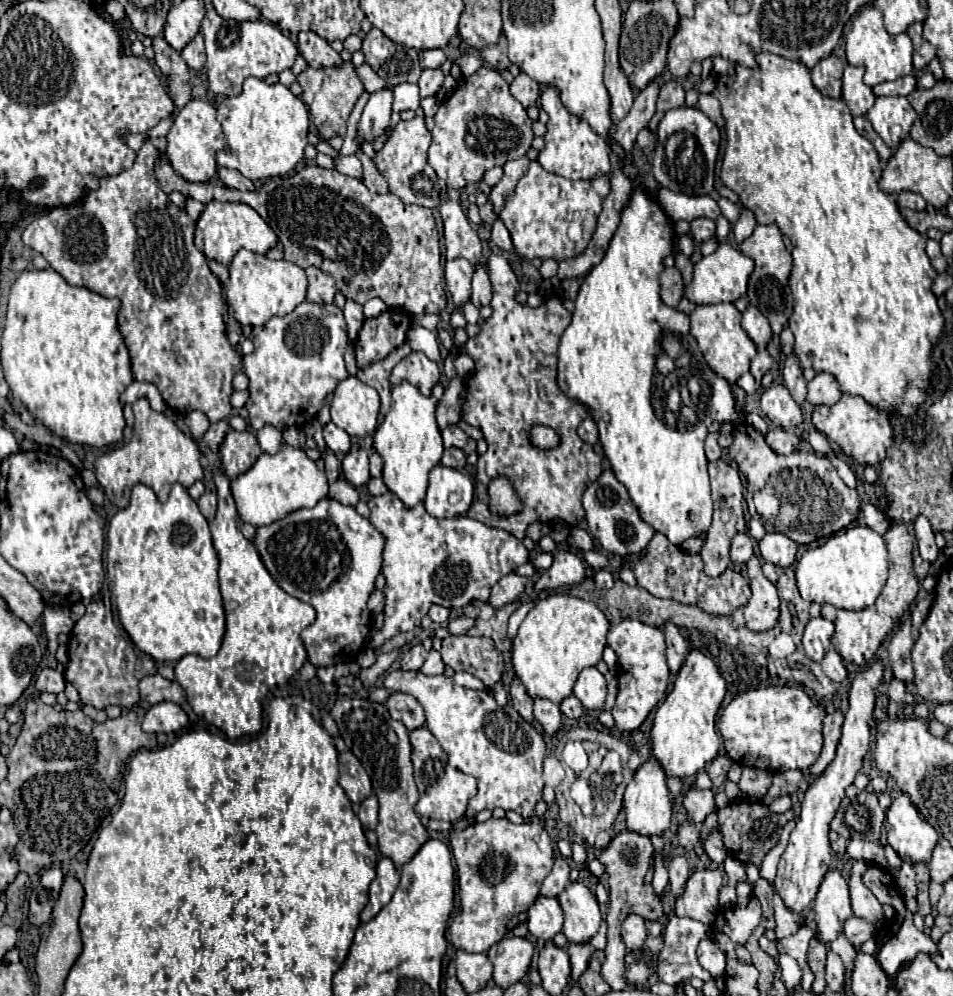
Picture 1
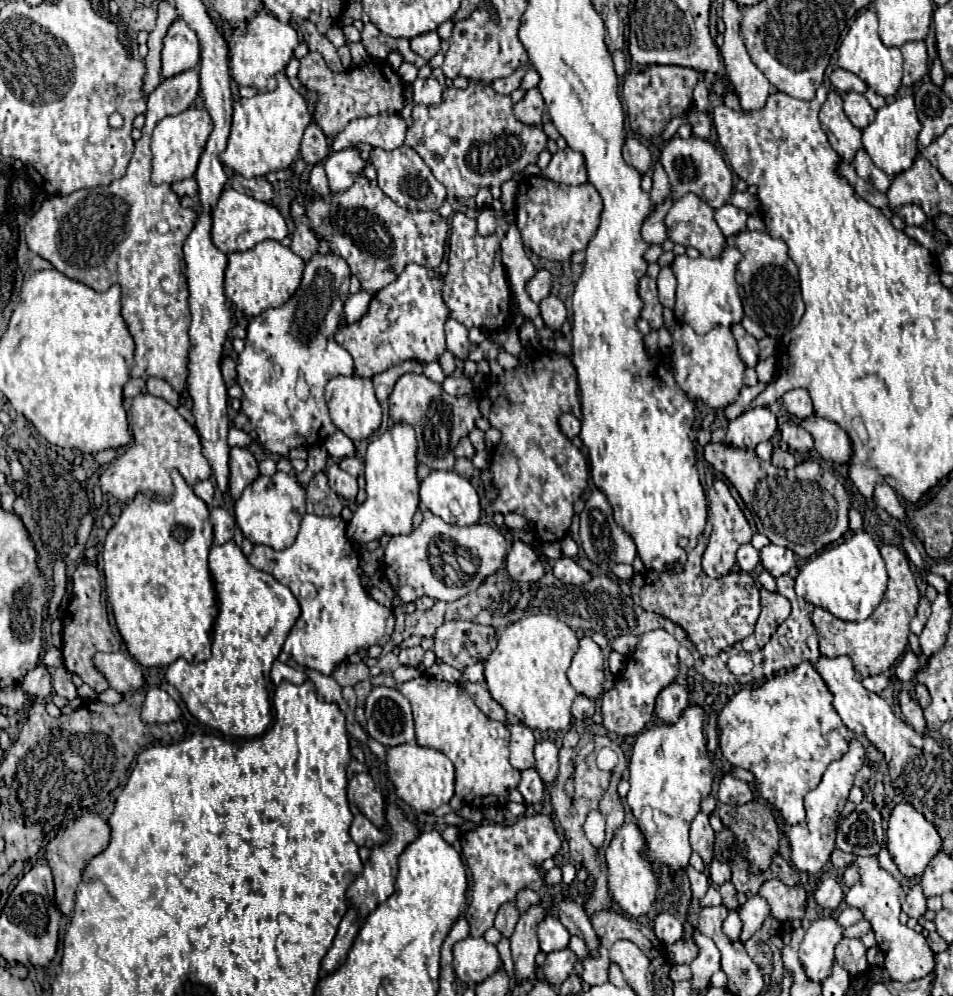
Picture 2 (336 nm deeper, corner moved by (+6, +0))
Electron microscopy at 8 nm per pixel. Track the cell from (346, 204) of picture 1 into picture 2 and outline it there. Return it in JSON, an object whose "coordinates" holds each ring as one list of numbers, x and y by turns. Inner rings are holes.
{"coordinates":[[360,176,348,190,330,192,328,196,312,194,306,202,306,218,316,238,326,240,330,252,348,262,350,272,370,296,394,282,410,262,436,268,444,256,448,234,446,220,436,212,410,212,396,206,364,176]]}

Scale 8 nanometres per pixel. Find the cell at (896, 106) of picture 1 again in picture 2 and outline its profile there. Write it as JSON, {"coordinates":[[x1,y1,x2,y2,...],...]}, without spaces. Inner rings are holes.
{"coordinates":[[912,96,894,98,890,104,880,108,876,112,876,120,862,130,862,146,868,152,868,156,874,160,874,164,882,168,890,178,894,178,896,174,900,174,900,170,908,170,908,166,912,166,912,158,916,158,918,154,916,140,920,130,922,126,916,116,914,98]]}

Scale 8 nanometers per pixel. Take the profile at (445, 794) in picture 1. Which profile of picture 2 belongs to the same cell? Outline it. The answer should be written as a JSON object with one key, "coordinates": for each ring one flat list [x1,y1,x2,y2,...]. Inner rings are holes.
{"coordinates":[[416,742,400,744,388,748,386,766,388,766,388,778,394,784,394,792,416,812,432,812,438,806,450,802,450,798,454,796,454,778,456,778,454,764,438,750,422,748]]}

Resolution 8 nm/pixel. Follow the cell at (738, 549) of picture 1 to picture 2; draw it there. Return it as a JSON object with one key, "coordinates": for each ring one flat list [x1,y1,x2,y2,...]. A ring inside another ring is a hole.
{"coordinates":[[744,544,736,552,736,564,744,572,752,572,758,566,758,562,760,562,760,552,752,544]]}

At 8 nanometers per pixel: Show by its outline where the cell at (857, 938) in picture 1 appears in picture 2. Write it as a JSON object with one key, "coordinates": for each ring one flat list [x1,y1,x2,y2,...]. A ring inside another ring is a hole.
{"coordinates":[[842,938,840,944,836,946,836,962,856,974,862,974,868,970,868,962,866,962,866,946,862,944,860,938]]}

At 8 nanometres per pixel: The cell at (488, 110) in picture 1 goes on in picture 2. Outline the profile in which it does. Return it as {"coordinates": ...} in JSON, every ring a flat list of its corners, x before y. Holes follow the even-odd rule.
{"coordinates":[[470,82,468,88,444,88,442,102,438,106,414,104,412,108,414,124,406,132,404,144,414,148,418,156,428,164,432,174,446,186,450,198,470,198,476,196,478,188,500,186,510,180,514,172,522,172,528,164,538,160,538,154,546,148,546,136,540,126,522,124,512,112,510,96,498,94,486,82]]}

